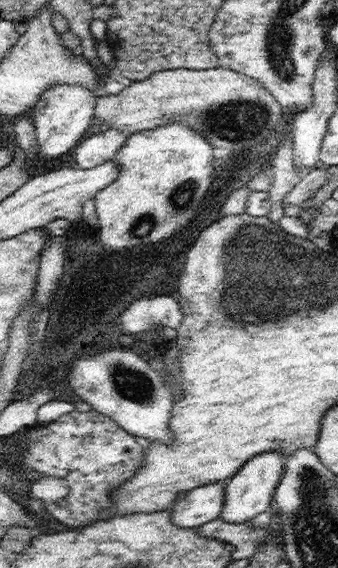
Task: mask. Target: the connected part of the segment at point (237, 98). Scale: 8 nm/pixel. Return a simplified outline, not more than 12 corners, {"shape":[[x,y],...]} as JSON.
{"shape":[[230,68],[154,72],[97,95],[131,135],[182,122],[214,158],[267,138],[283,108]]}

